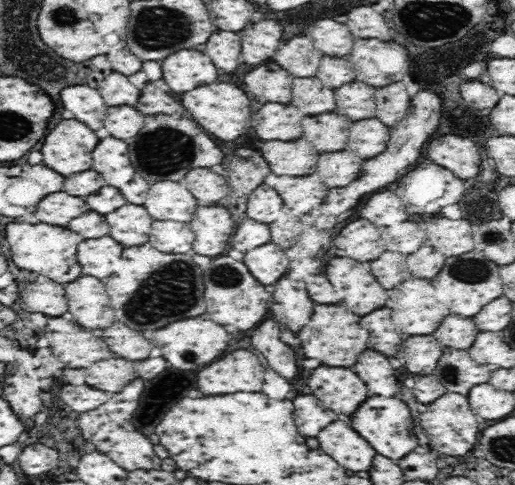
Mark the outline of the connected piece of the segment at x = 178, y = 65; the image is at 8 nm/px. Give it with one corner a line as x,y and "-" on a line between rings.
181,49
159,61
163,79
173,91
185,93
201,85
209,85
217,79
217,67
202,51

